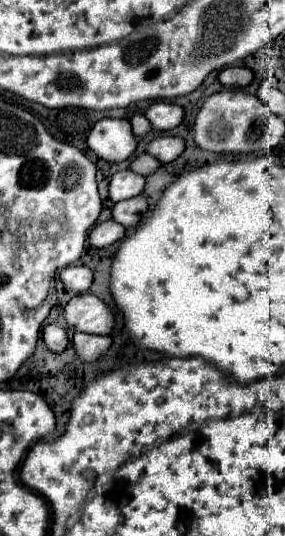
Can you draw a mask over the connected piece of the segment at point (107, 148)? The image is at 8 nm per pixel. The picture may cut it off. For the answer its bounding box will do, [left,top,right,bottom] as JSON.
[87,118,137,162]

